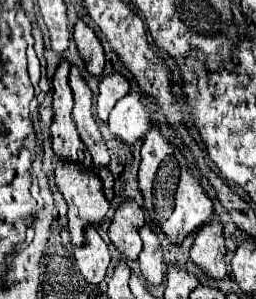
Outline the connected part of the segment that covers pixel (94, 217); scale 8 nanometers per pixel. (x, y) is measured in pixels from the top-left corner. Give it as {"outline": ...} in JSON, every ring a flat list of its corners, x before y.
{"outline":[[57,163,55,185,67,201,67,229,71,233,71,245,85,245,85,229,99,225,107,211,109,201,103,197,103,185,97,177,87,177,79,169,67,169,63,163]]}

